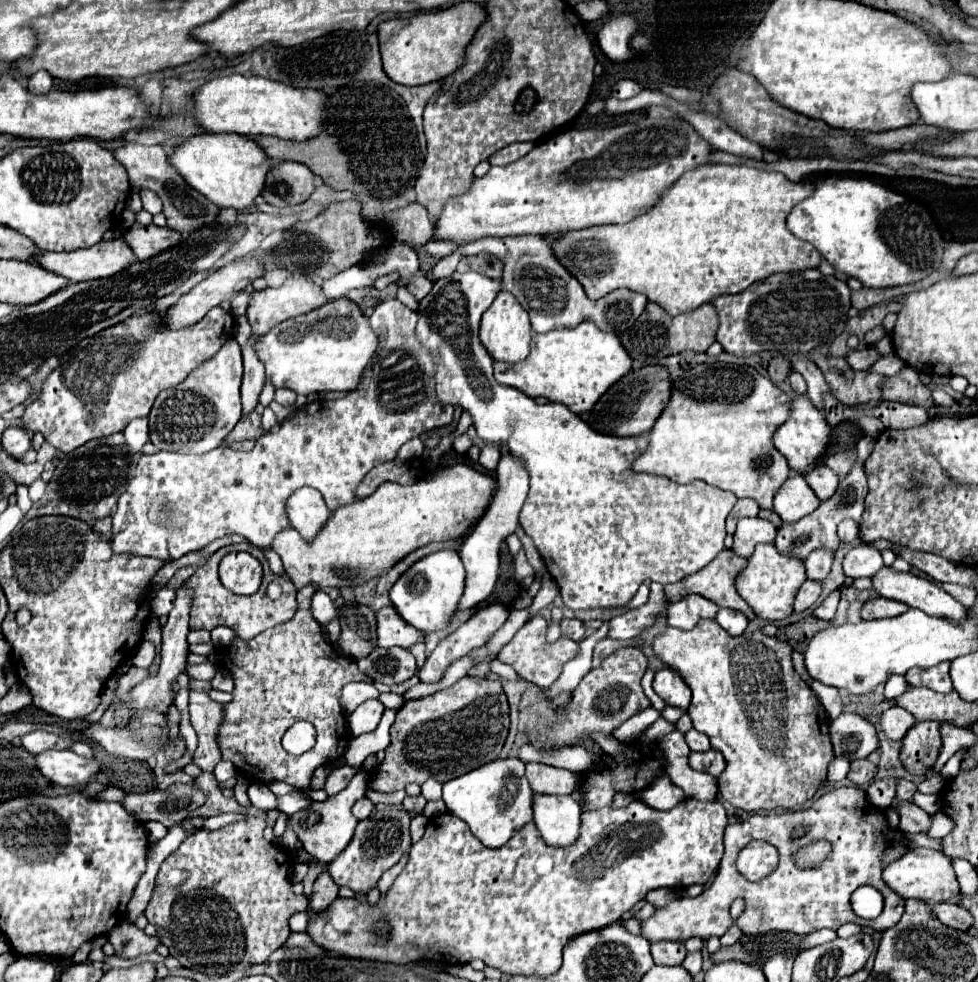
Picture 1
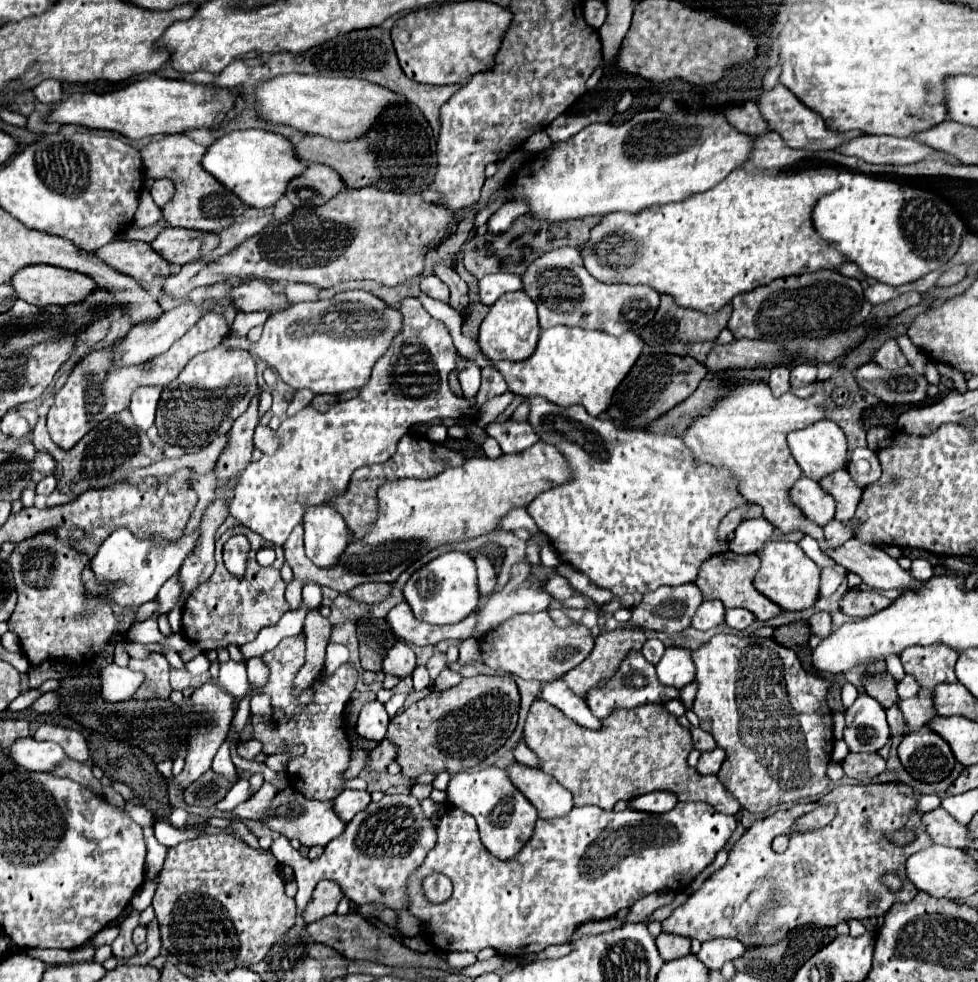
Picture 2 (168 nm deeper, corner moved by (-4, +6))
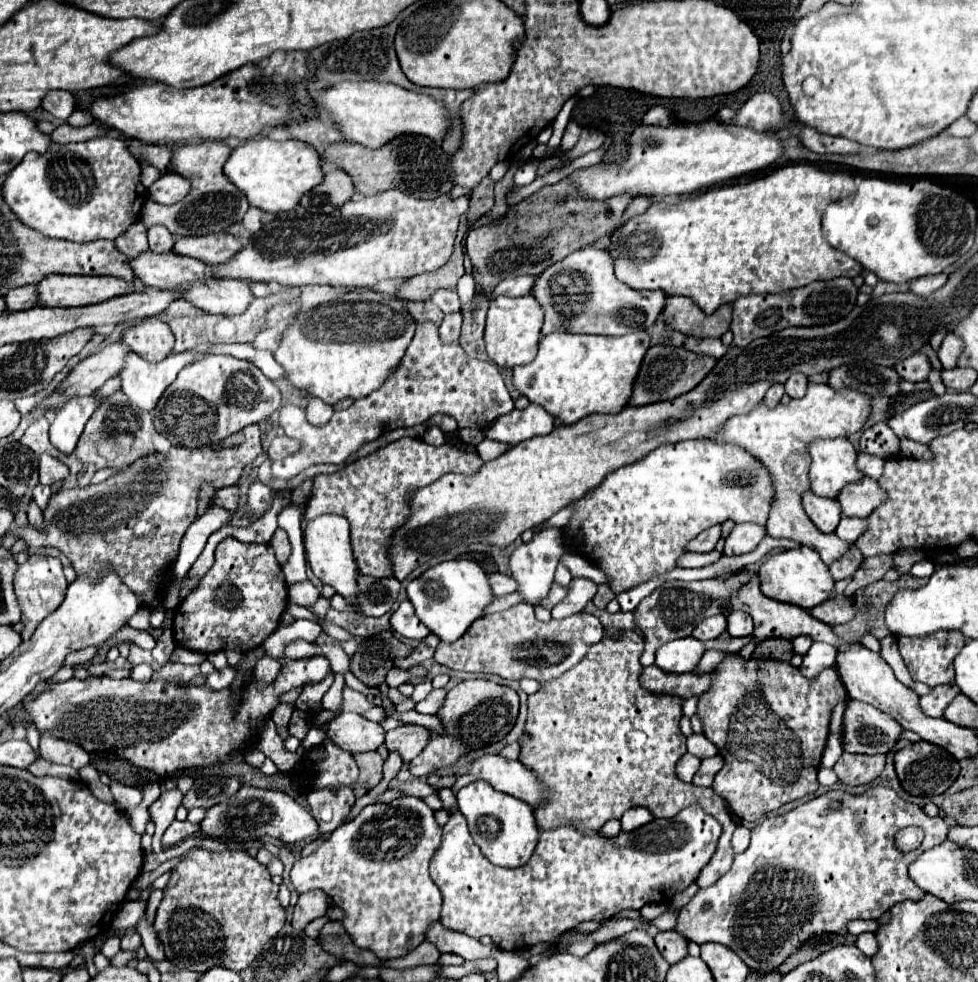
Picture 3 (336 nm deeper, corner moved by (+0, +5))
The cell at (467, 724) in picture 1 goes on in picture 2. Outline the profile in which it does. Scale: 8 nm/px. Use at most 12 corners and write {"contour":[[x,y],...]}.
{"contour":[[511,676],[463,678],[391,718],[403,776],[461,772],[517,726]]}

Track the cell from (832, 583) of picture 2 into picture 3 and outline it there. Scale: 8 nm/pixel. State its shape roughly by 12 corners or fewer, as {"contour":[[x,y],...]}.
{"contour":[[859,551],[835,561],[829,573],[835,581],[855,575],[863,555]]}

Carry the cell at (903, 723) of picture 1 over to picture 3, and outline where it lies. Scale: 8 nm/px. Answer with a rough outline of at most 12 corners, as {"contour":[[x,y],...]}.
{"contour":[[937,685],[919,697],[929,717],[941,717],[957,693],[957,685]]}

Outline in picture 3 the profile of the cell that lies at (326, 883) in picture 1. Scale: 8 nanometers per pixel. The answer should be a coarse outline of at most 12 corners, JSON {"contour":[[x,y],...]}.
{"contour":[[321,889],[299,895],[291,923],[305,929],[329,909]]}

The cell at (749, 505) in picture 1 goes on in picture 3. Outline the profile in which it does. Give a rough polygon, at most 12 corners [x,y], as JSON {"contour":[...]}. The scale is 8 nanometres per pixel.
{"contour":[[713,525],[699,533],[687,551],[713,551],[721,525]]}

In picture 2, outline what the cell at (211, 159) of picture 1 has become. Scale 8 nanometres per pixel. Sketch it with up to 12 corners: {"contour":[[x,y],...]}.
{"contour":[[235,130],[203,168],[247,206],[269,208],[307,170],[267,130]]}

